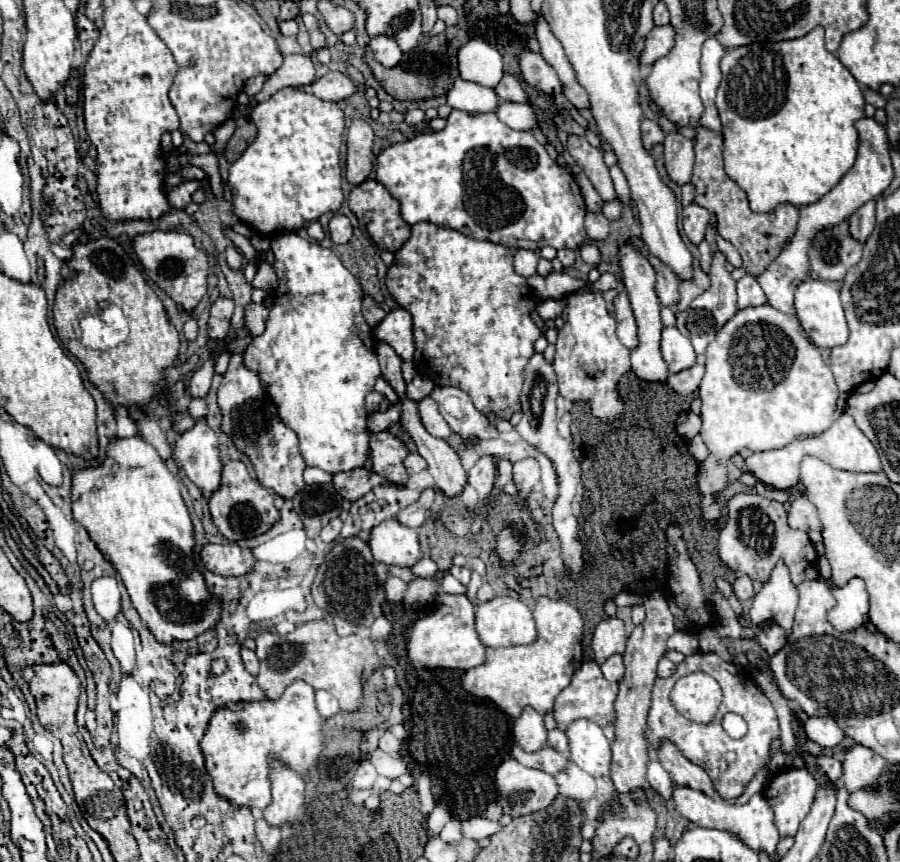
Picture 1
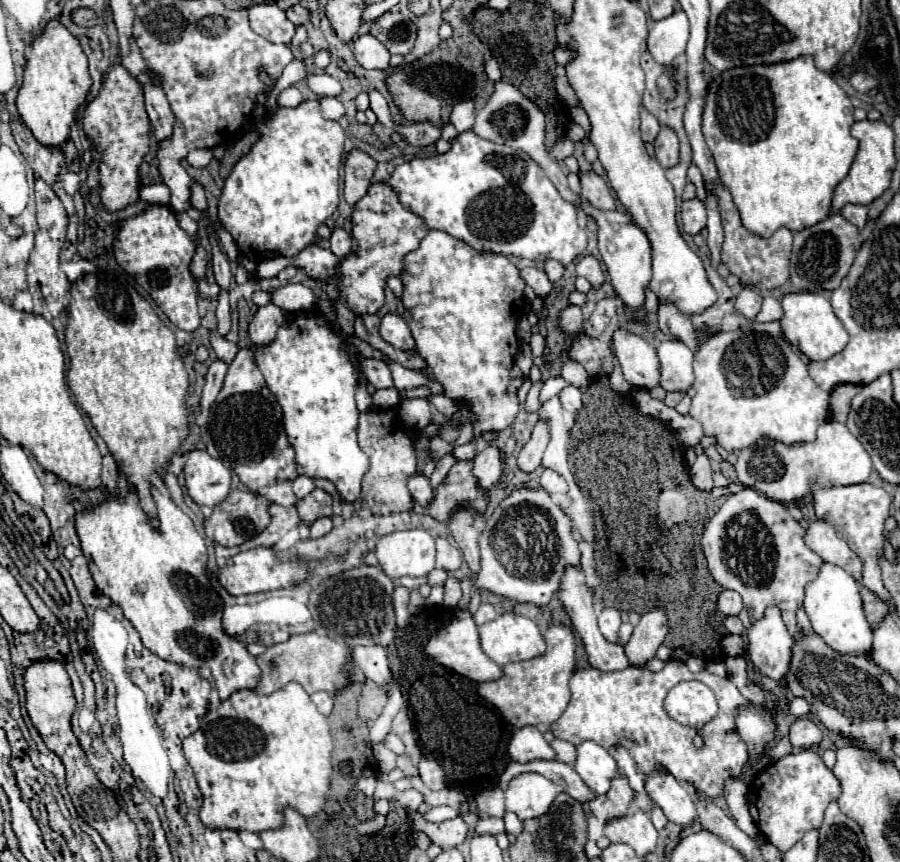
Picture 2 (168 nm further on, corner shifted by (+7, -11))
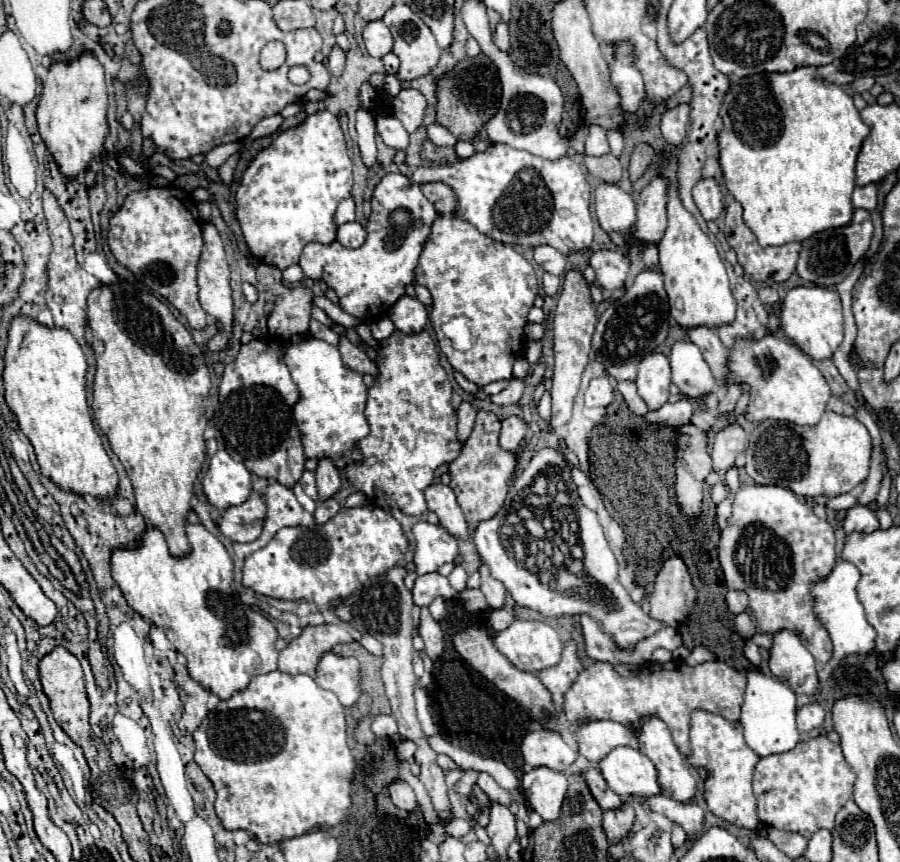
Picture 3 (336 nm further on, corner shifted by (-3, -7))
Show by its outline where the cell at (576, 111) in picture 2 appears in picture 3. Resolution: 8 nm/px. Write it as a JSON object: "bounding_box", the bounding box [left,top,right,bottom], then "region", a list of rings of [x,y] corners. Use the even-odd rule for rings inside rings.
{"bounding_box":[608,131,624,157],"region":[[[608,131],[608,143],[610,143],[610,153],[614,157],[620,157],[622,155],[622,149],[624,149],[624,139],[618,131]]]}

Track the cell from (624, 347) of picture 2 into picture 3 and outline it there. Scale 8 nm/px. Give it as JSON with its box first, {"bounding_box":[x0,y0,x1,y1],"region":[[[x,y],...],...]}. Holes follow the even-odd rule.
{"bounding_box":[638,353,670,411],"region":[[[650,353],[638,367],[638,395],[646,401],[650,411],[660,409],[668,401],[670,363],[662,353]]]}

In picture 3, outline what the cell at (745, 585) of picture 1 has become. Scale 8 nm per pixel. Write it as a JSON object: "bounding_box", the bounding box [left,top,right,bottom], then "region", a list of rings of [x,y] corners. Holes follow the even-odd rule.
{"bounding_box":[726,591,748,615],"region":[[[728,591],[726,603],[728,603],[728,609],[734,615],[738,615],[738,613],[746,611],[746,607],[748,607],[748,595],[744,591]]]}

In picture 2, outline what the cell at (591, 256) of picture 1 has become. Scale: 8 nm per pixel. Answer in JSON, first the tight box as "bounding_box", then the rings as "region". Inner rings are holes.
{"bounding_box":[576,255,604,287],"region":[[[586,255],[578,261],[576,265],[576,271],[580,277],[588,279],[592,283],[592,287],[600,287],[604,283],[604,273],[602,273],[602,267],[600,263],[592,257],[592,255]]]}

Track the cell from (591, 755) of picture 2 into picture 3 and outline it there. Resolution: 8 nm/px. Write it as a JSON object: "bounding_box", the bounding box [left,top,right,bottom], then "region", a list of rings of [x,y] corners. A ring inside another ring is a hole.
{"bounding_box":[600,747,662,797],"region":[[[618,747],[600,761],[600,771],[614,793],[654,797],[662,793],[654,763],[638,749]]]}

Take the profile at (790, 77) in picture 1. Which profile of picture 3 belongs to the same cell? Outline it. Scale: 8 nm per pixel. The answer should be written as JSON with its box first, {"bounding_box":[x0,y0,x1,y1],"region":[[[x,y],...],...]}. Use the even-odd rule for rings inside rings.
{"bounding_box":[718,67,870,247],"region":[[[798,67],[790,73],[760,73],[760,75],[750,75],[744,77],[740,81],[732,81],[720,115],[724,119],[724,129],[718,137],[718,145],[720,145],[720,167],[724,169],[724,181],[728,191],[734,195],[734,199],[742,205],[744,209],[744,223],[752,229],[752,233],[758,237],[758,243],[762,247],[768,245],[786,245],[786,243],[802,243],[806,239],[810,239],[812,235],[826,231],[826,229],[836,229],[836,227],[844,227],[852,221],[854,215],[854,207],[850,203],[850,195],[856,187],[856,175],[854,175],[854,165],[856,165],[856,157],[860,151],[862,141],[866,139],[866,135],[870,133],[870,127],[860,119],[858,109],[852,103],[852,97],[848,93],[844,93],[836,83],[830,81],[822,81],[820,77],[814,75],[814,67]]]}

